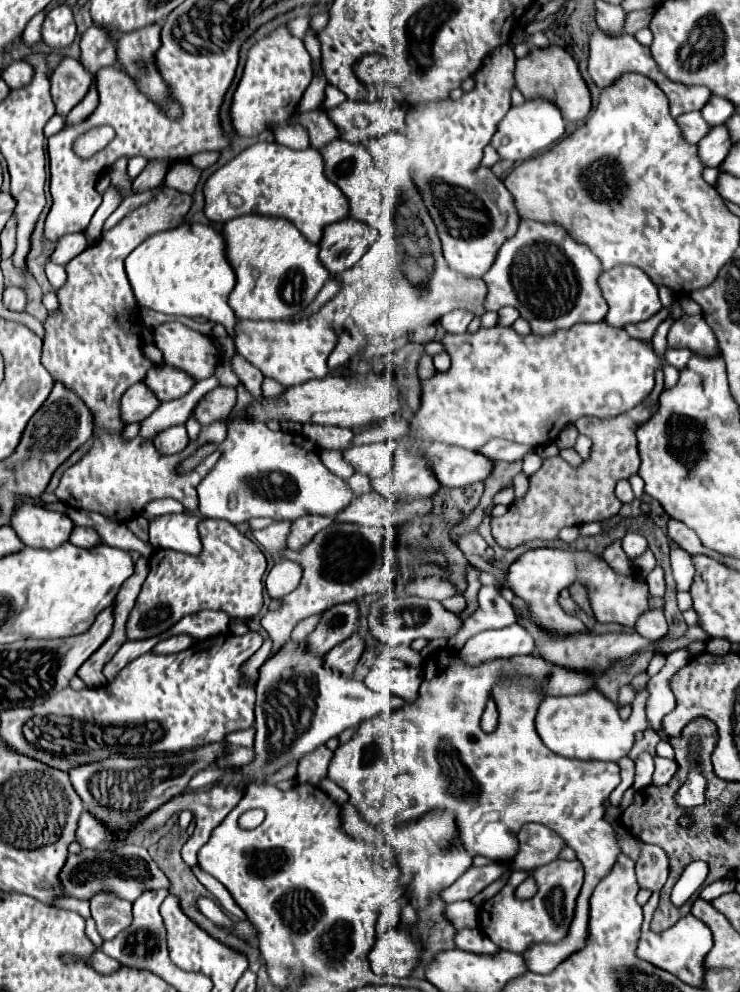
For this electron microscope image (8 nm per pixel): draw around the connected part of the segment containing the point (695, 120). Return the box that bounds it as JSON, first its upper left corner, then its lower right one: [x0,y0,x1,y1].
[676,112,710,144]

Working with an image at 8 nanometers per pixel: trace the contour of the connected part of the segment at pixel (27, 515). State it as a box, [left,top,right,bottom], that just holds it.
[12,504,74,550]

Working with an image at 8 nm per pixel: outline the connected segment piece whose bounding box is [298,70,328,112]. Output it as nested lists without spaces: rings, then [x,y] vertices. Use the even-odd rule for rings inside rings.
[[[322,70],[314,72],[312,84],[306,88],[306,92],[304,92],[302,100],[300,100],[298,110],[300,110],[300,112],[308,112],[308,110],[320,108],[320,104],[322,104],[322,100],[324,100],[324,88],[326,88],[326,84],[328,84],[328,80],[324,78]]]

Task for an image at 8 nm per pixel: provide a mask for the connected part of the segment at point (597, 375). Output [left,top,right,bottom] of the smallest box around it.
[410,322,660,450]

